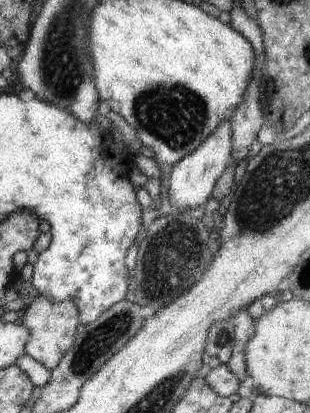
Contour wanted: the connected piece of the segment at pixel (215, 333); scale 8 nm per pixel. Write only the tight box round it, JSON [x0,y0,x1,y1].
[205,318,236,364]

